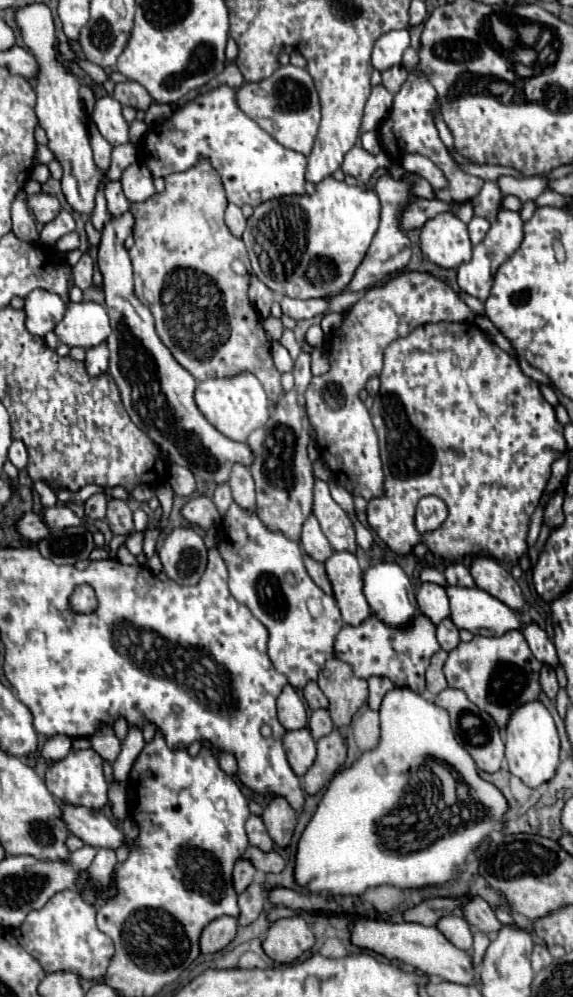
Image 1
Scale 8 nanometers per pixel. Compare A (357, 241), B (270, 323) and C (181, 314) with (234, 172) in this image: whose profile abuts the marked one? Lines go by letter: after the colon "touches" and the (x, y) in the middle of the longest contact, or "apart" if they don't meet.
A: touches (283, 196)
B: apart
C: touches (214, 170)

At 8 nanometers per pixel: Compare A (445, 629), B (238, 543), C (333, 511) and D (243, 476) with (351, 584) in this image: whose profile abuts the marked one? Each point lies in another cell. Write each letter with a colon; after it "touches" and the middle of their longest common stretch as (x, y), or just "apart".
A: apart
B: touches (338, 610)
C: touches (344, 551)
D: apart

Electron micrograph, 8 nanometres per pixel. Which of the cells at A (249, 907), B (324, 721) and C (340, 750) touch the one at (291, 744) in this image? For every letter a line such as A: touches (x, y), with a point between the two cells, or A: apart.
A: apart
B: touches (310, 735)
C: touches (313, 762)

